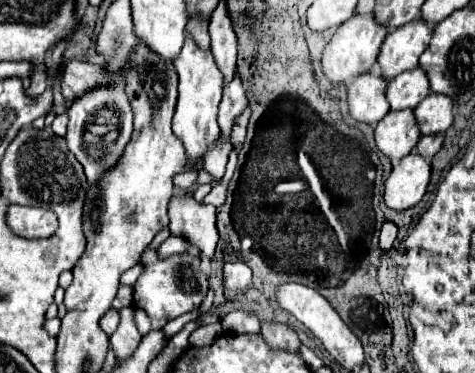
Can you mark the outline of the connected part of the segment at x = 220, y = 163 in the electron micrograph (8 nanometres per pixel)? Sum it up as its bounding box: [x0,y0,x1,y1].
[204,139,232,181]

